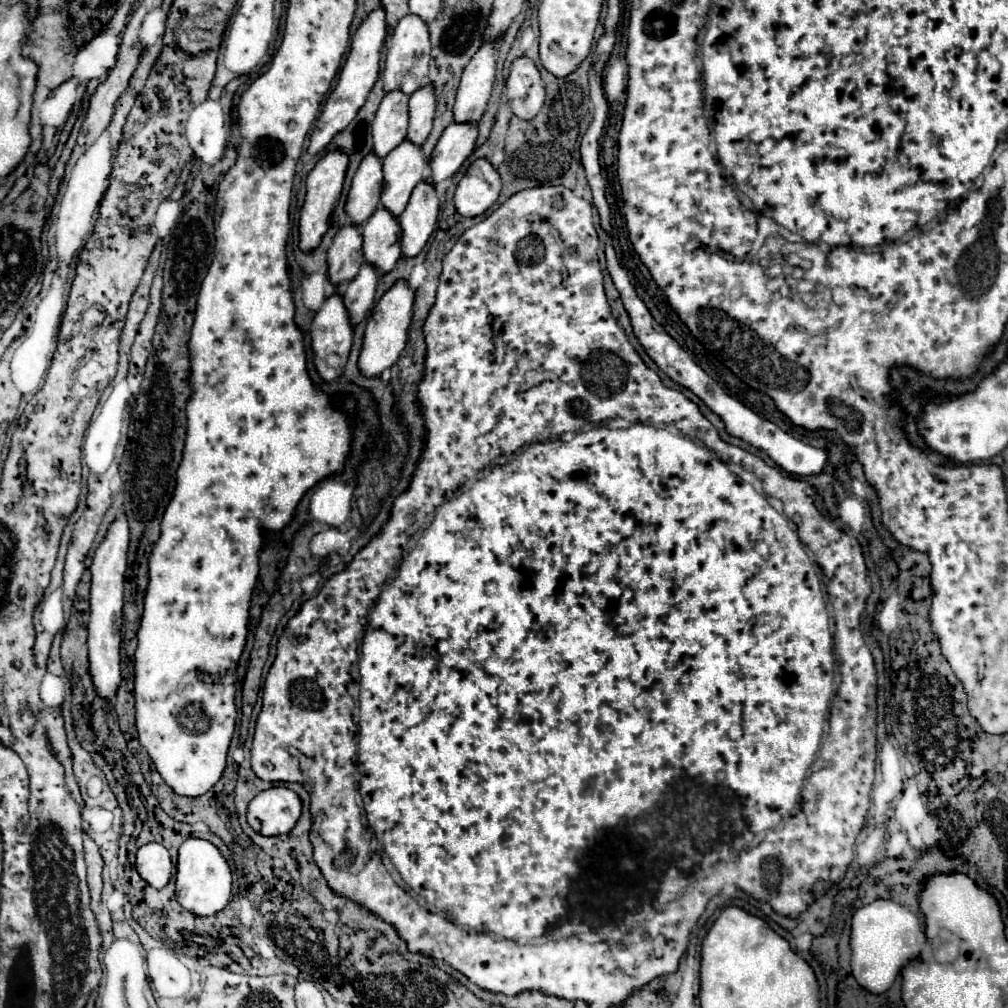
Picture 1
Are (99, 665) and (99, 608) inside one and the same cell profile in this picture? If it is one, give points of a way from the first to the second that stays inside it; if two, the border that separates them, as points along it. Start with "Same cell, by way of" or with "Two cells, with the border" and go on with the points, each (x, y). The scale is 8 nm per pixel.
Same cell, by way of (99, 637)

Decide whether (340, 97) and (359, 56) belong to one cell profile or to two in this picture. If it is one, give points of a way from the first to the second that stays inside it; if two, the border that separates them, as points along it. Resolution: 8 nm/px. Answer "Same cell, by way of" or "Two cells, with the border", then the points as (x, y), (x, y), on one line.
Same cell, by way of (360, 78)

